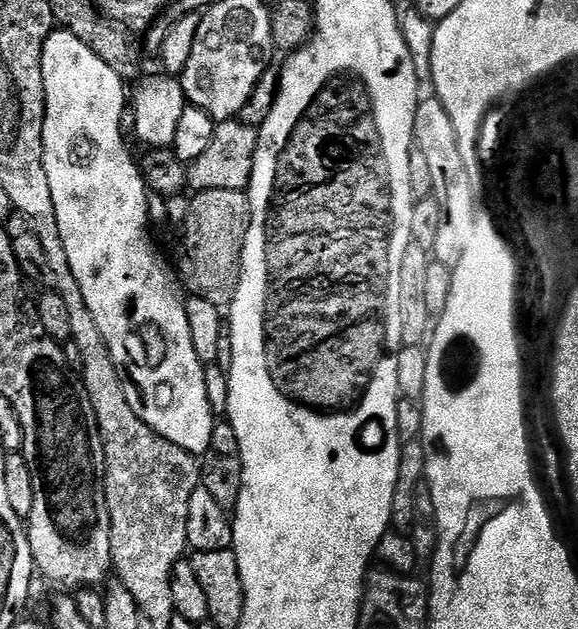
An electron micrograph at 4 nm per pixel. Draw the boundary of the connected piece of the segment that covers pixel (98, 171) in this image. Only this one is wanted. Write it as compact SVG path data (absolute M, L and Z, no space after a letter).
M54 29L47 37L47 41L43 45L43 89L45 90L45 124L43 125L43 161L47 169L47 181L51 185L51 201L55 201L55 221L59 225L59 237L63 237L63 249L67 249L67 261L71 265L71 273L75 273L75 281L79 281L79 289L83 289L83 301L87 301L87 309L91 309L91 317L95 317L95 325L99 325L99 333L103 333L107 349L111 353L111 357L115 361L115 365L119 369L119 377L123 381L123 393L127 393L127 401L131 405L131 409L135 409L135 413L147 425L151 425L151 429L155 429L155 433L159 433L167 441L171 441L175 445L179 445L179 449L187 449L192 455L202 456L207 449L207 445L211 445L211 433L213 432L213 424L215 416L211 405L207 401L207 381L205 380L205 367L199 361L199 357L195 353L195 345L191 345L191 325L187 325L187 309L185 308L185 299L182 292L179 290L179 279L169 268L169 263L163 256L157 252L157 247L153 244L153 239L149 236L149 199L151 200L150 192L145 186L145 178L141 175L141 168L135 162L135 155L129 152L129 147L125 144L125 135L121 132L121 118L127 115L127 89L123 84L122 76L117 74L115 69L111 69L111 65L107 65L99 57L95 57L95 53L91 53L91 49L87 49L87 45L83 45L83 41L79 41L79 37L75 37L69 31L64 29Z

